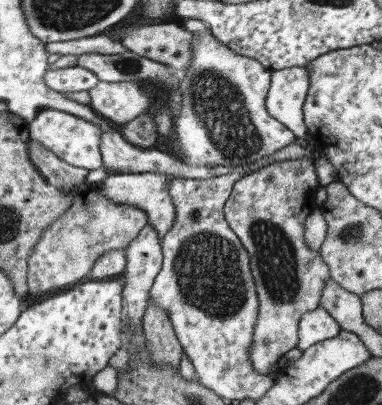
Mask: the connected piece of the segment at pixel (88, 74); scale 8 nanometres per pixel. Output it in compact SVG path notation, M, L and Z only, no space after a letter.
M78 66L46 69L43 75L46 87L58 93L88 91L97 81L96 75L91 71Z

